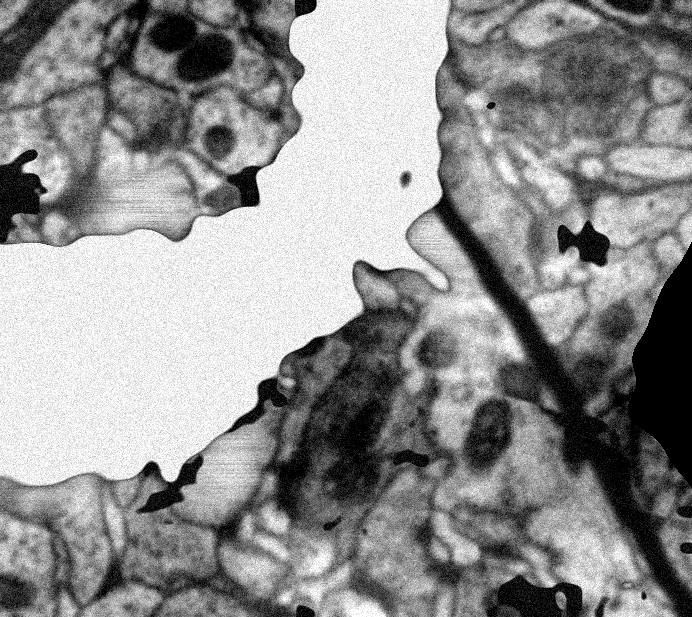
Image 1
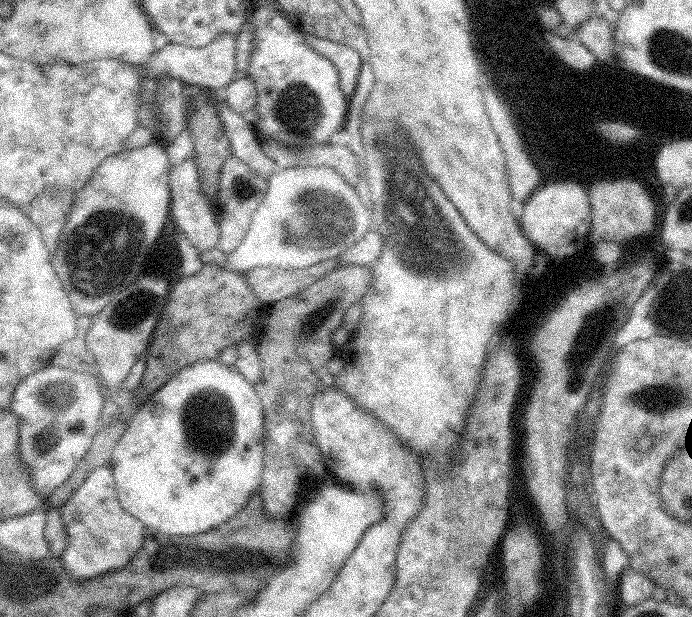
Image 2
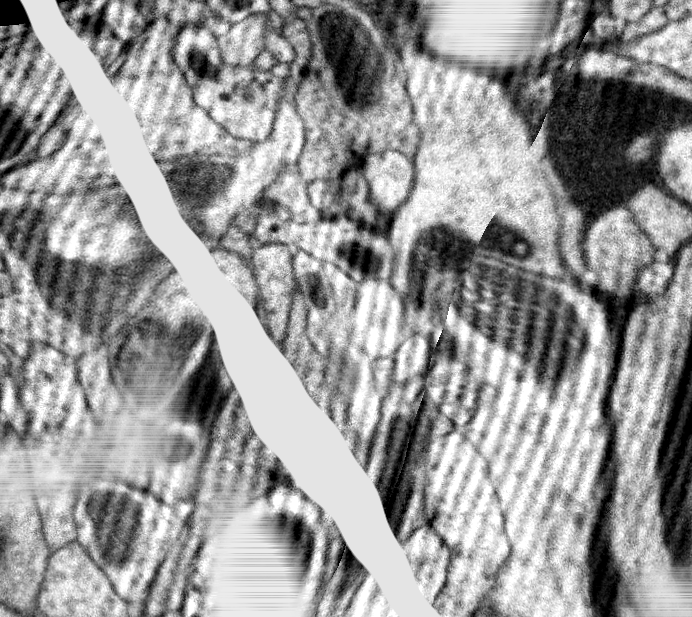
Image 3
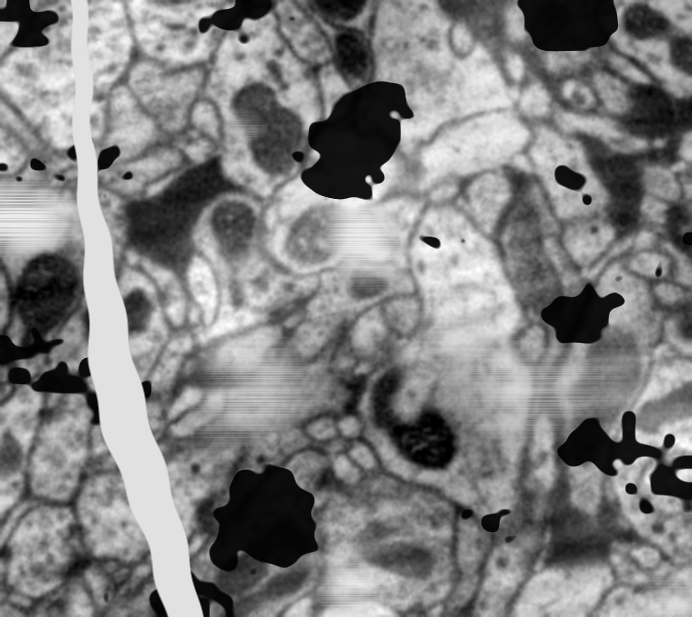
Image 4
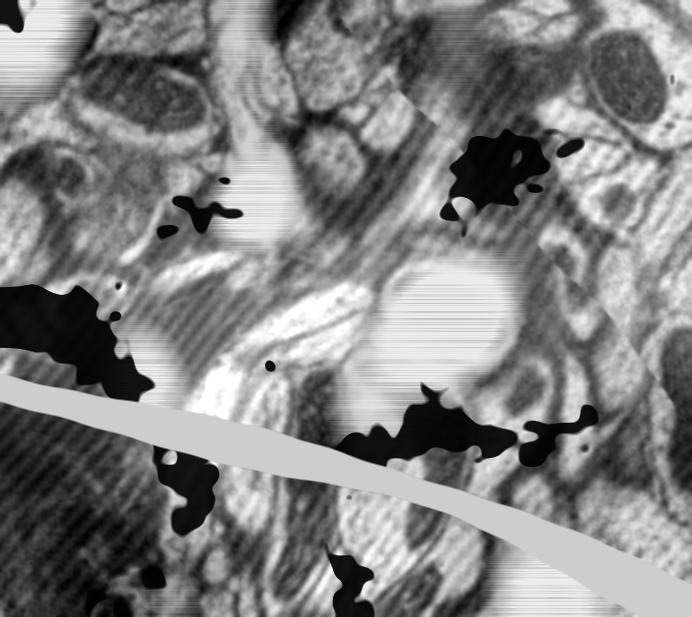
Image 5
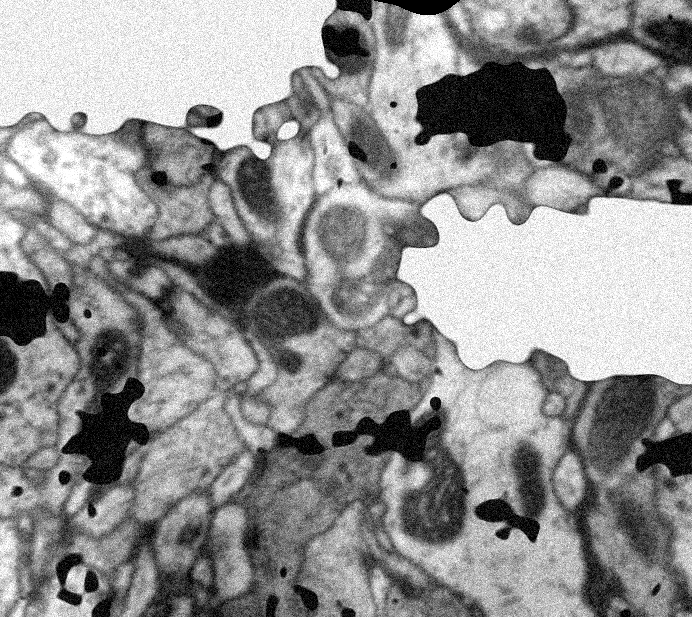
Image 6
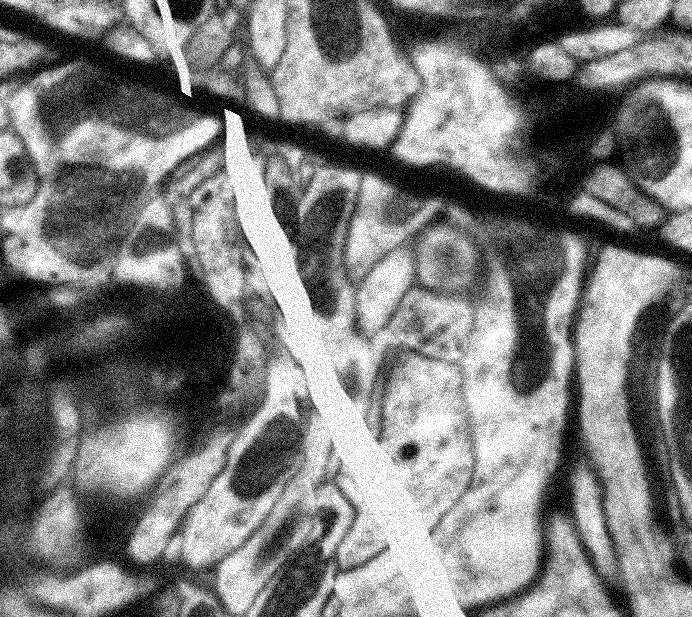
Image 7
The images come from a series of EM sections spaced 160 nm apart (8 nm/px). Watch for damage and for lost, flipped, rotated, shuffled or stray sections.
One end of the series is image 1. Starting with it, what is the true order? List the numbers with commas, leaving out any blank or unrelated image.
1, 6, 4, 2, 3, 7, 5

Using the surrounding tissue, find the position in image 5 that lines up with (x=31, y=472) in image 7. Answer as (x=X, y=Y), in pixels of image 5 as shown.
(x=30, y=471)

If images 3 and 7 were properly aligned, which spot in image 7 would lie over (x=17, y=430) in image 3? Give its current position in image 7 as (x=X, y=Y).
(x=21, y=335)

